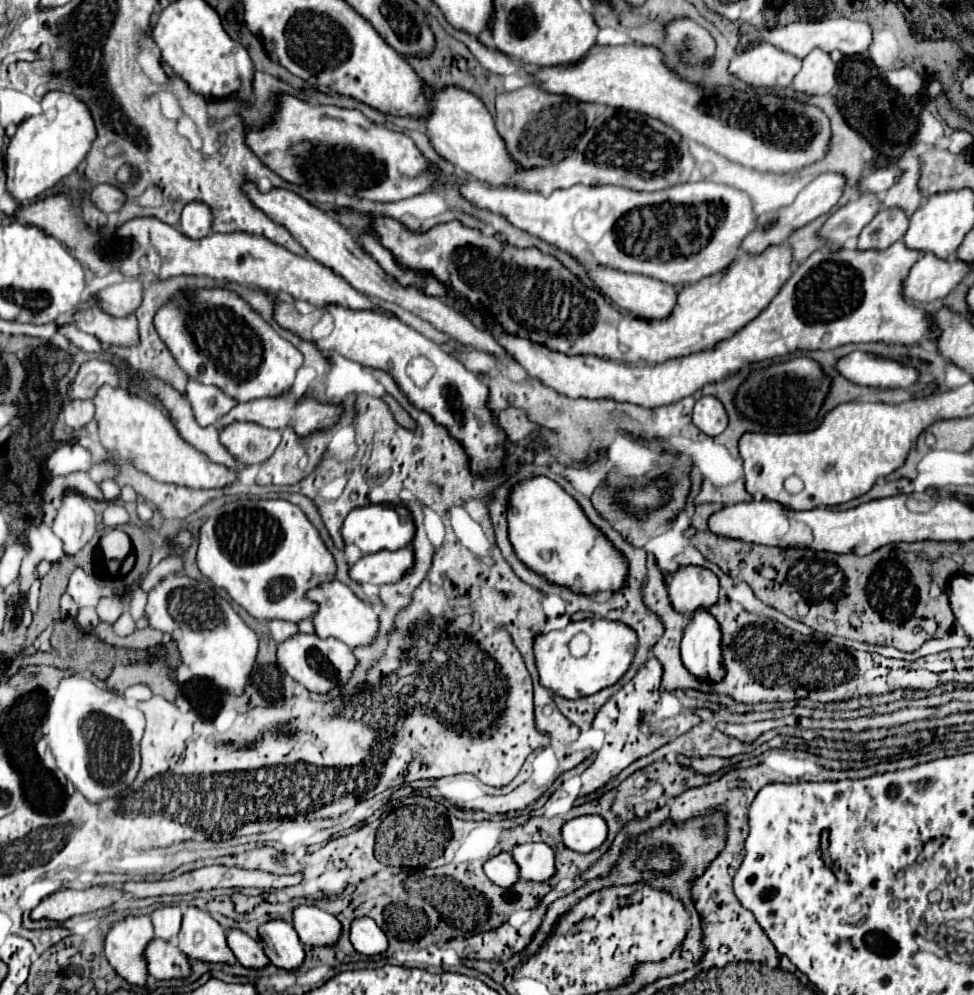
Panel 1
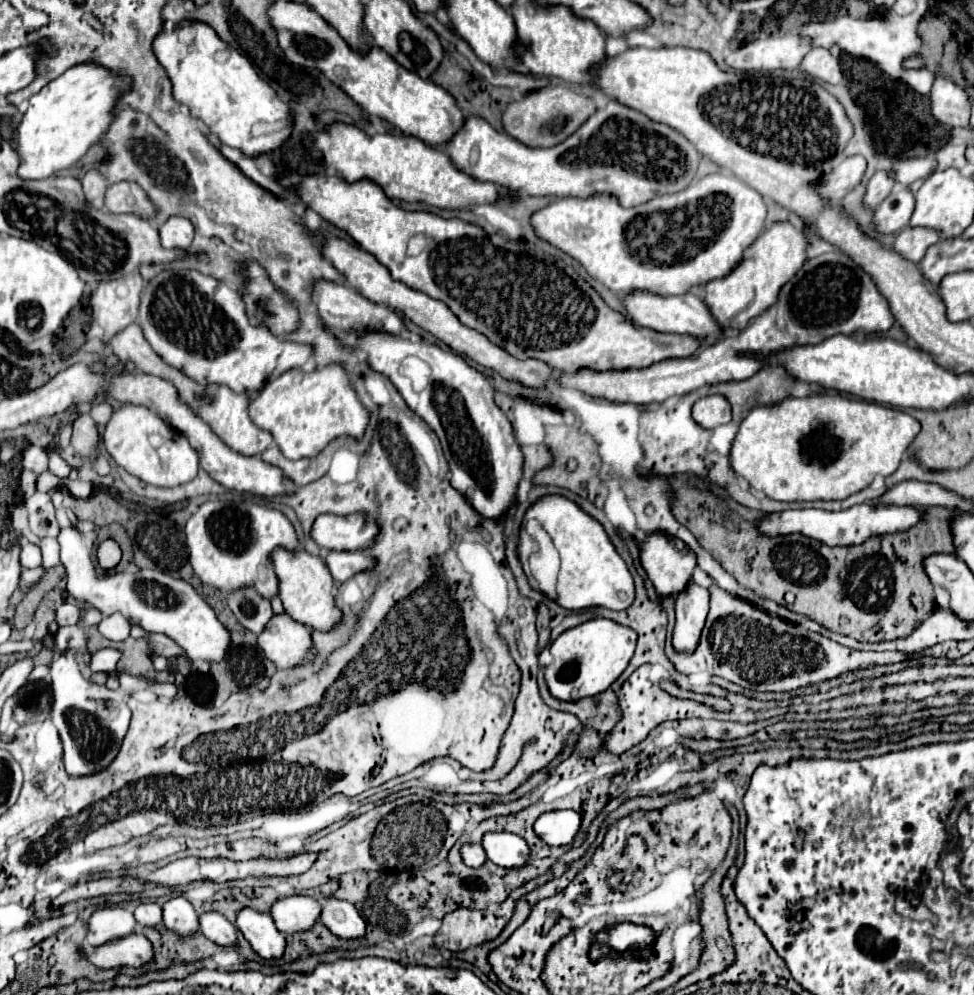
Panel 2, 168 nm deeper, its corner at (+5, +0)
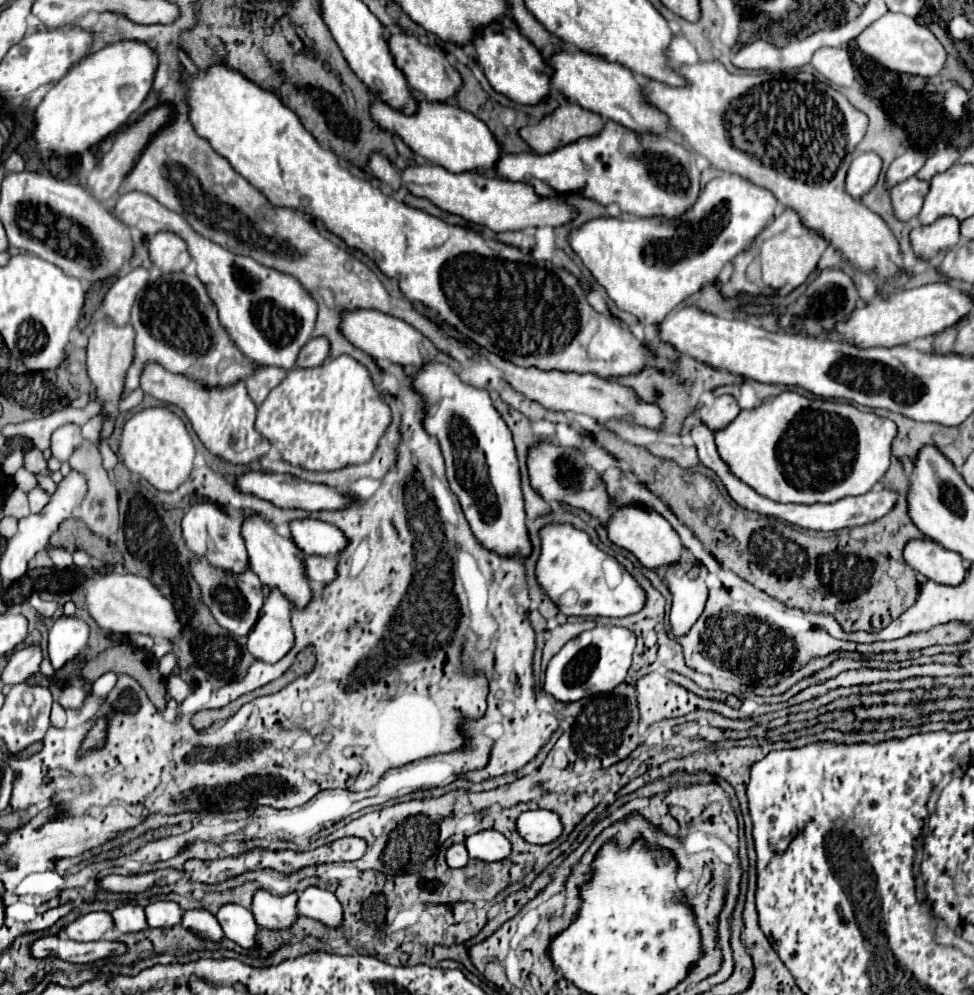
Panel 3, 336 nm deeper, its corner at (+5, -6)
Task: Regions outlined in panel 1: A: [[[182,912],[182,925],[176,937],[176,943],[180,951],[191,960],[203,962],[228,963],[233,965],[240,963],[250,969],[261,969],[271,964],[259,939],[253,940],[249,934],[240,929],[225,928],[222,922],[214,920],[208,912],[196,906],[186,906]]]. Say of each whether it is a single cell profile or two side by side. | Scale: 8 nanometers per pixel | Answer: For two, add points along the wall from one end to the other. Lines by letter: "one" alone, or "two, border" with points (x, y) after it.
A: two, border (225, 928), (225, 942), (237, 962)

